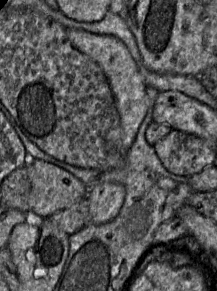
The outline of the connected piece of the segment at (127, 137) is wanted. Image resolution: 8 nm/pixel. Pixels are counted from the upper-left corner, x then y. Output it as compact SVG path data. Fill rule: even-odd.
M67 28L66 33L72 46L94 60L104 72L111 87L116 108L119 113L123 145L125 149L129 150L136 138L137 131L148 108L146 85L137 63L125 44L117 37L93 34L72 28Z

